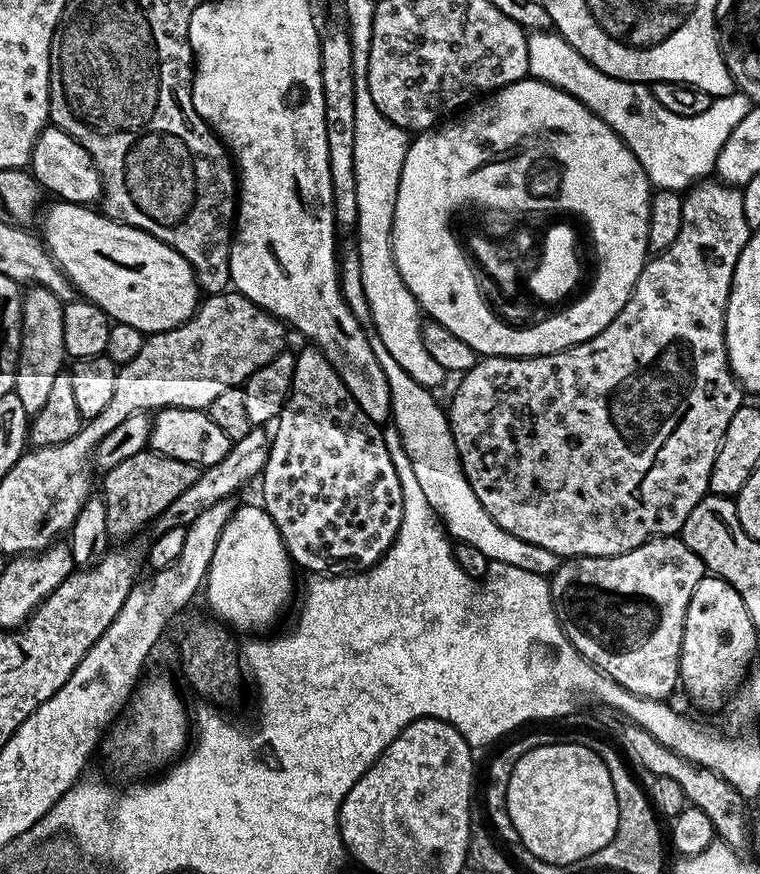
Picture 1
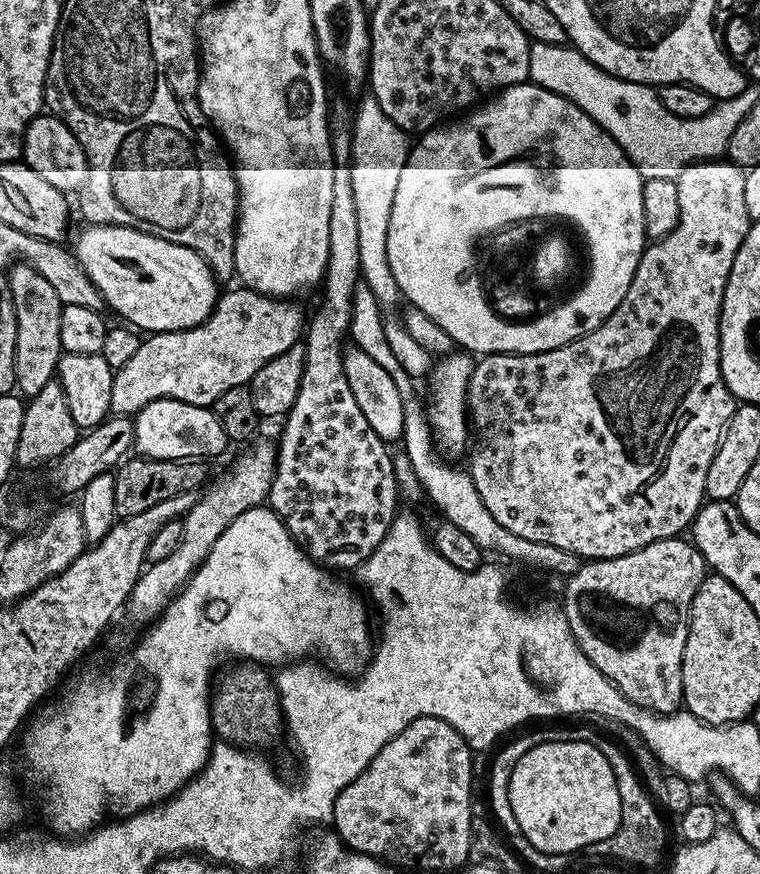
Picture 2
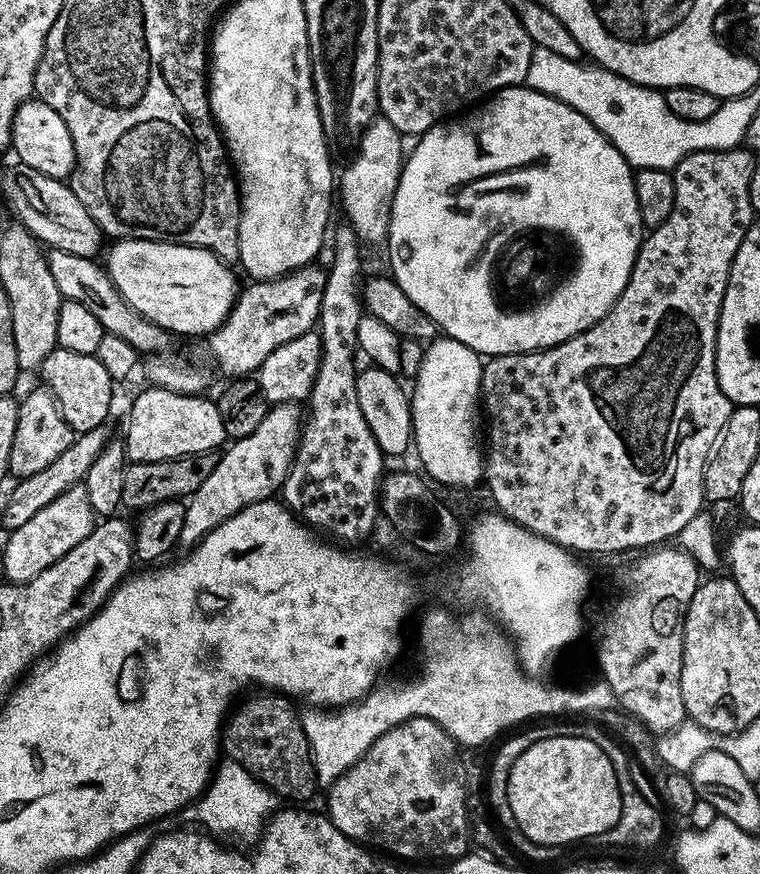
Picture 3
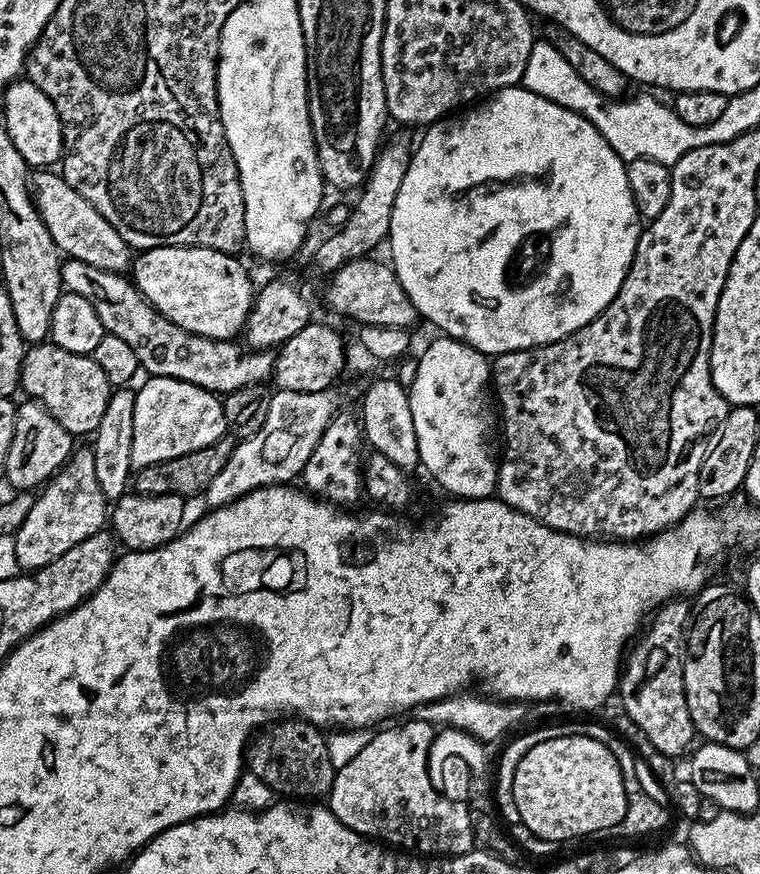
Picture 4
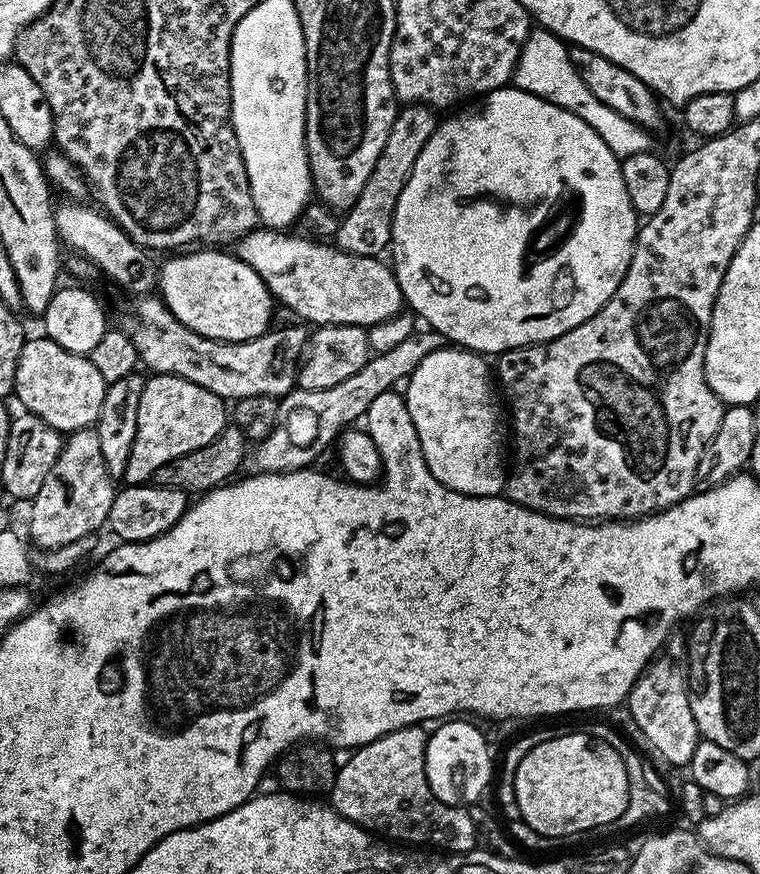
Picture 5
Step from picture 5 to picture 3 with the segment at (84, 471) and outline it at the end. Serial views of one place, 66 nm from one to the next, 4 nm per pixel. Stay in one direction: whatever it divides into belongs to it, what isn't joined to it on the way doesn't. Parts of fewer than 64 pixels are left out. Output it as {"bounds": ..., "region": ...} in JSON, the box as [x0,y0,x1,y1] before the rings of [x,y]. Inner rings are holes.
{"bounds":[3,483,97,584],"region":[[[83,483],[68,488],[58,494],[58,498],[50,502],[50,506],[42,506],[42,510],[38,510],[38,514],[34,514],[34,518],[30,518],[26,526],[18,526],[7,533],[3,579],[13,584],[25,584],[38,578],[38,574],[42,574],[46,566],[54,566],[58,558],[74,550],[78,542],[86,539],[97,523],[96,512],[90,506],[90,494],[84,489]]]}

